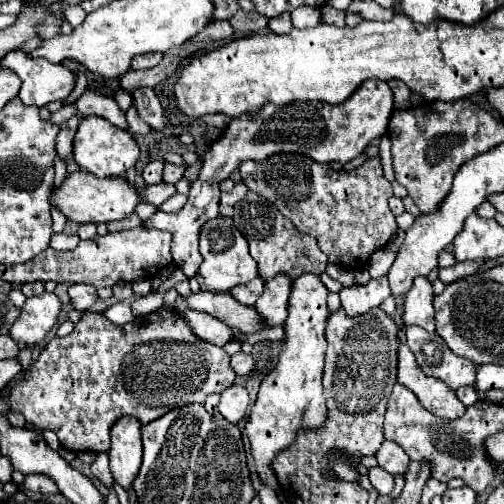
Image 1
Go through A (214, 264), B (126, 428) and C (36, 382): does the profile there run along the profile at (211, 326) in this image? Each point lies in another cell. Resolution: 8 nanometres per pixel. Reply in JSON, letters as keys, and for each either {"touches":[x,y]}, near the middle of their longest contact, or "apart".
{"A":"apart","B":"apart","C":{"touches":[197,336]}}

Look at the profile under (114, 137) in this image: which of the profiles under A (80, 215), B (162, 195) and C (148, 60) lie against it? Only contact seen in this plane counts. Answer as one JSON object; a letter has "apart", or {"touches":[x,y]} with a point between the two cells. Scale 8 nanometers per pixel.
{"A":{"touches":[99,176]},"B":"apart","C":"apart"}

